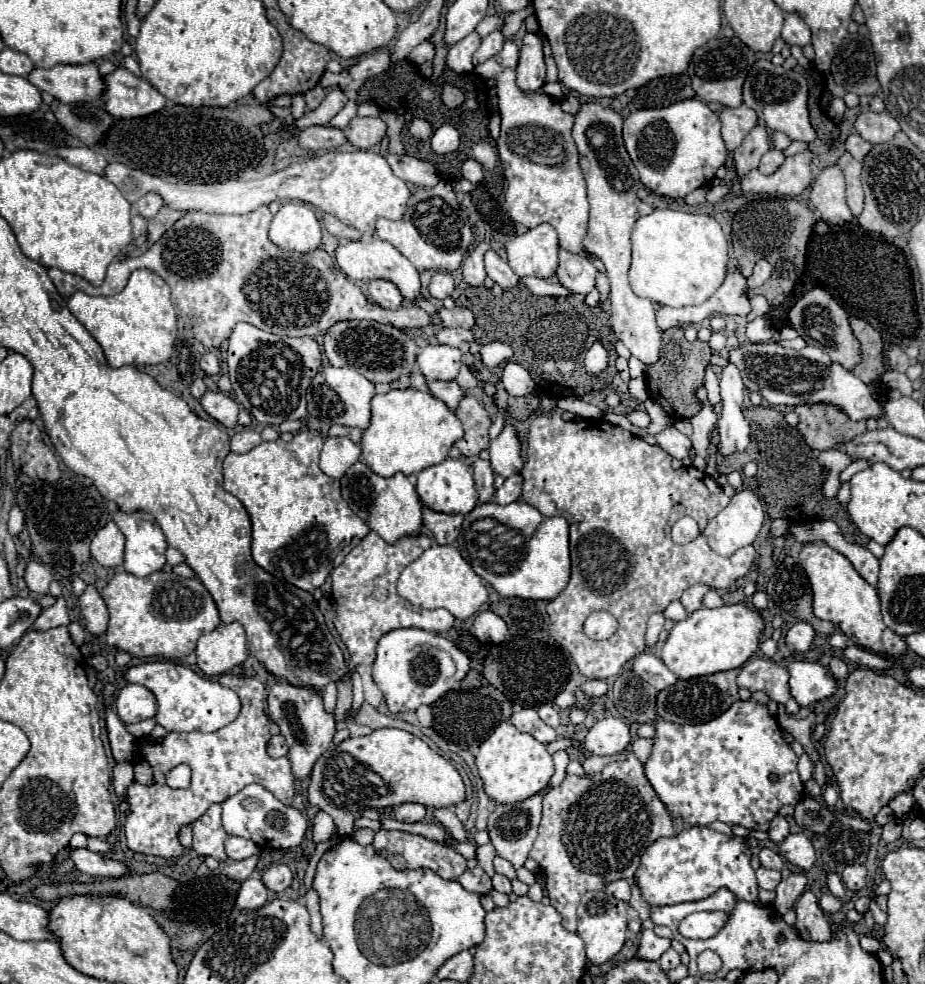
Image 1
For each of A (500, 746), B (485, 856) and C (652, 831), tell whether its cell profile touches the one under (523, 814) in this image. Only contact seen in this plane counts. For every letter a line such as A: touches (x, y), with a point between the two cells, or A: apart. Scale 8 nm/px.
A: touches (521, 800)
B: touches (494, 848)
C: touches (538, 825)

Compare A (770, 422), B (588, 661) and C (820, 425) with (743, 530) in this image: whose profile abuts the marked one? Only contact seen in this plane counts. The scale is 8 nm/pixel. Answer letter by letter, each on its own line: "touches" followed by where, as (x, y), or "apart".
A: touches (761, 502)
B: touches (710, 545)
C: apart

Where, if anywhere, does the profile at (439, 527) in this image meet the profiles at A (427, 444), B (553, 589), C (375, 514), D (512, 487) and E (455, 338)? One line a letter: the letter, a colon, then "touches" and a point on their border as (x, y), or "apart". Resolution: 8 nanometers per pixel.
A: apart
B: touches (460, 529)
C: touches (422, 515)
D: apart
E: apart

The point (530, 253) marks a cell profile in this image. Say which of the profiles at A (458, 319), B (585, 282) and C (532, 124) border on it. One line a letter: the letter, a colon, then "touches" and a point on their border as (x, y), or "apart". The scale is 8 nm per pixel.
A: apart
B: touches (558, 263)
C: touches (550, 226)

